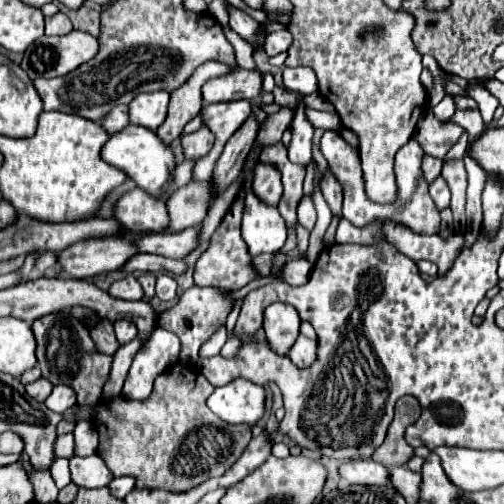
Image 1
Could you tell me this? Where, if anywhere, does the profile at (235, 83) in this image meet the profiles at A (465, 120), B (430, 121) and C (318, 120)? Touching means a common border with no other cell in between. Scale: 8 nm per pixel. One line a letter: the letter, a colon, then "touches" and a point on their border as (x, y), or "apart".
A: apart
B: apart
C: apart

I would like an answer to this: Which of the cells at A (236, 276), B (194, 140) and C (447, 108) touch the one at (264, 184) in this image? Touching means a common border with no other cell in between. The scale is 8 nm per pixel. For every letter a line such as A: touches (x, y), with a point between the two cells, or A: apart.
A: touches (250, 179)
B: apart
C: apart

